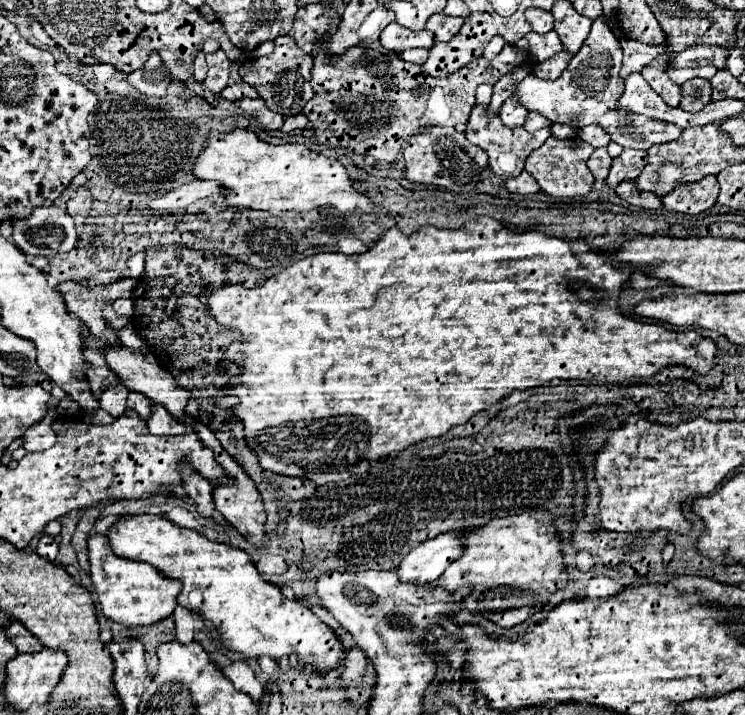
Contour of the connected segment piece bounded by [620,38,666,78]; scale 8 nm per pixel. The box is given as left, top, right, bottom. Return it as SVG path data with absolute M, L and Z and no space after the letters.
M622 38L622 50L624 50L624 64L620 70L620 78L626 78L632 72L640 72L644 66L648 66L656 56L666 54L666 46L650 46L636 40Z

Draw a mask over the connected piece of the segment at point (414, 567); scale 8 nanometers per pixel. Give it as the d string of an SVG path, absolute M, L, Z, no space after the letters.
M464 532L440 534L410 550L398 568L398 576L402 582L412 584L436 582L440 574L462 554L462 550Z

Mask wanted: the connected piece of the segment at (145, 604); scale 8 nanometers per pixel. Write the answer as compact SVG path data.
M96 534L88 538L88 550L90 550L90 576L102 606L102 614L118 624L124 624L128 628L148 626L156 624L168 616L172 616L174 608L178 606L176 598L182 590L178 580L170 580L166 576L160 576L158 570L148 566L146 562L134 562L118 558L104 534Z

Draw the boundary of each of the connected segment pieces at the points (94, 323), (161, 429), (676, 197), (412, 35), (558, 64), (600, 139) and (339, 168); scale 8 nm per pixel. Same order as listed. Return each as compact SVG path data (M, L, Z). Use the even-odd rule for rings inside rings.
M126 278L110 286L98 286L98 288L86 288L72 280L60 282L56 290L62 294L68 310L80 318L80 322L98 338L102 338L106 344L118 344L118 332L110 330L102 310L106 304L112 304L116 298L130 298L132 288L136 280Z
M152 404L152 418L148 418L148 428L154 436L178 436L188 432L184 422L172 418L172 414L168 414L168 410L158 404Z
M704 176L700 182L680 184L676 190L662 198L666 210L682 212L682 214L700 214L710 210L718 198L718 180L716 176Z
M392 22L382 30L380 44L390 52L404 52L408 48L430 48L434 44L434 34L428 34L428 30L412 32Z
M560 52L560 54L556 54L556 56L552 56L552 58L548 58L548 60L540 62L540 64L536 64L536 66L533 67L532 74L538 76L538 78L556 80L556 78L562 74L562 70L568 66L570 58L572 58L570 54Z
M584 126L578 130L578 136L592 144L594 148L602 148L602 146L608 146L610 144L610 138L608 134L604 134L604 130L600 130L600 126Z
M248 130L212 134L206 150L196 160L194 176L220 182L228 190L226 200L230 206L266 210L270 214L286 210L310 212L320 206L334 206L342 214L352 210L372 212L376 206L364 192L354 188L354 180L338 160L330 160L304 144L274 146Z

